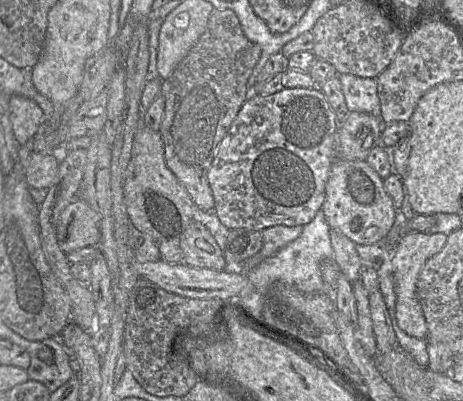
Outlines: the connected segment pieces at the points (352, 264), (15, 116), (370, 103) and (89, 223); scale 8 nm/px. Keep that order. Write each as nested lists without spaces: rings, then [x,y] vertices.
[[[330,229],[330,238],[334,250],[334,260],[342,274],[354,283],[360,281],[361,259],[356,244],[340,231]]]
[[[20,95],[10,97],[9,108],[16,140],[20,146],[30,144],[47,119],[43,110],[35,101]]]
[[[338,74],[347,108],[350,112],[364,112],[381,117],[376,78],[362,78],[352,74]]]
[[[75,199],[61,213],[57,226],[60,248],[66,254],[84,247],[97,247],[99,214],[83,199]]]

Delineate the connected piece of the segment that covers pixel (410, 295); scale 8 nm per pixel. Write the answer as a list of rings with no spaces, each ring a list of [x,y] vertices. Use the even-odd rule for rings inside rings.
[[[410,232],[404,234],[395,246],[392,266],[396,293],[396,319],[398,326],[411,337],[426,339],[427,324],[417,293],[417,280],[426,262],[438,254],[446,242],[447,235],[443,233]]]

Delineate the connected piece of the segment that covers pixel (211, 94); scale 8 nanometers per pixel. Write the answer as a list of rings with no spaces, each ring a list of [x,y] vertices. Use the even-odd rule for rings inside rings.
[[[215,9],[205,32],[171,76],[162,81],[165,112],[160,133],[166,164],[203,211],[214,211],[208,171],[222,139],[247,100],[247,82],[260,55],[259,45],[244,35],[234,11]]]

